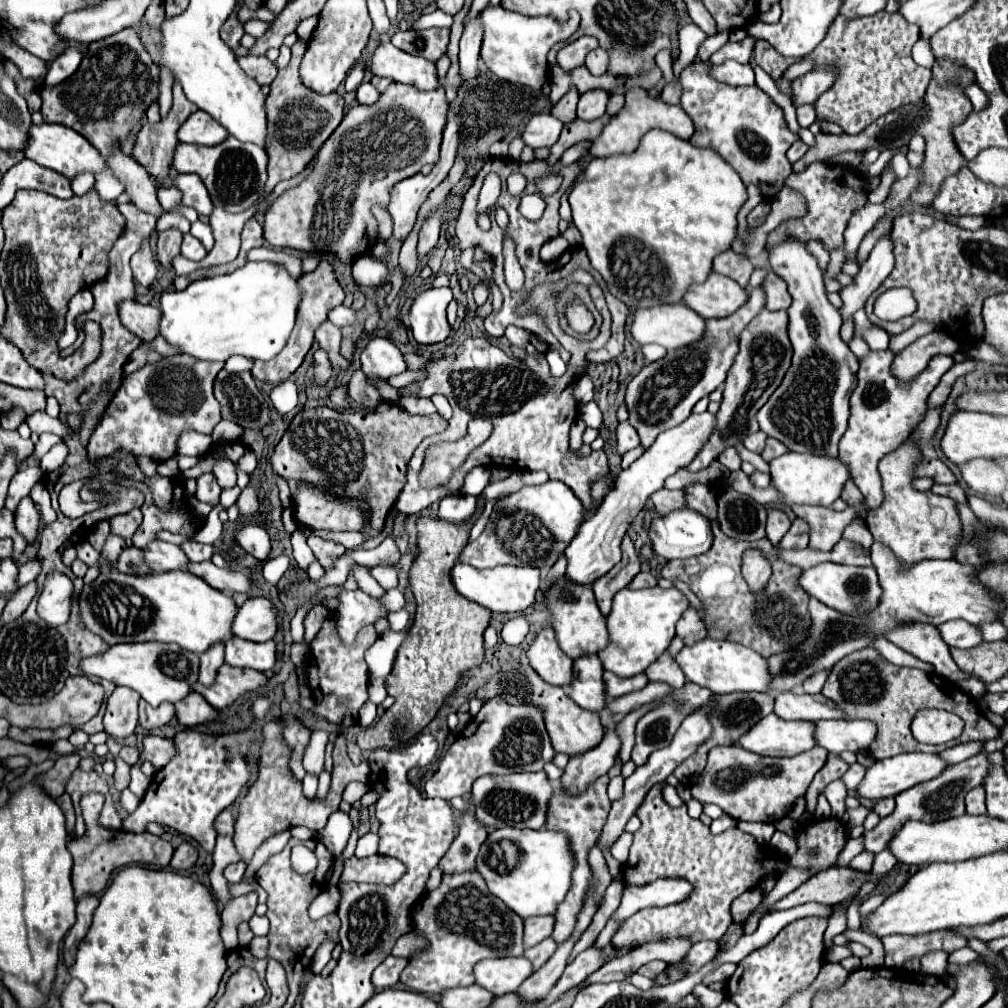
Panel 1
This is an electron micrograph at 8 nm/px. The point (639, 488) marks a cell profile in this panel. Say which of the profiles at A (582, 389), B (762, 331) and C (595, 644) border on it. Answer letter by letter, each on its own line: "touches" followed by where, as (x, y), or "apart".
A: apart
B: touches (705, 442)
C: touches (575, 582)

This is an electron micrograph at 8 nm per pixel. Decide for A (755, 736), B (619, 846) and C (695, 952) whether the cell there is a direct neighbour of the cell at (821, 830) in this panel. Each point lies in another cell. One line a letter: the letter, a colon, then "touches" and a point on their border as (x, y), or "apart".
A: apart
B: touches (629, 849)
C: touches (705, 940)

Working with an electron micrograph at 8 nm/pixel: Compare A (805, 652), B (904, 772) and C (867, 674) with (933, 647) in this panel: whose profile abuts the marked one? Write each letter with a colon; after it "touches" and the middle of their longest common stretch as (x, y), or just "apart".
A: touches (908, 624)
B: apart
C: touches (946, 677)

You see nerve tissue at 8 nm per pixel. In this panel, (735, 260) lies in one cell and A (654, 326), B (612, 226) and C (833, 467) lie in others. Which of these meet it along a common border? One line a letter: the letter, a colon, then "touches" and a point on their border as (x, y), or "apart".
A: apart
B: touches (716, 255)
C: apart

